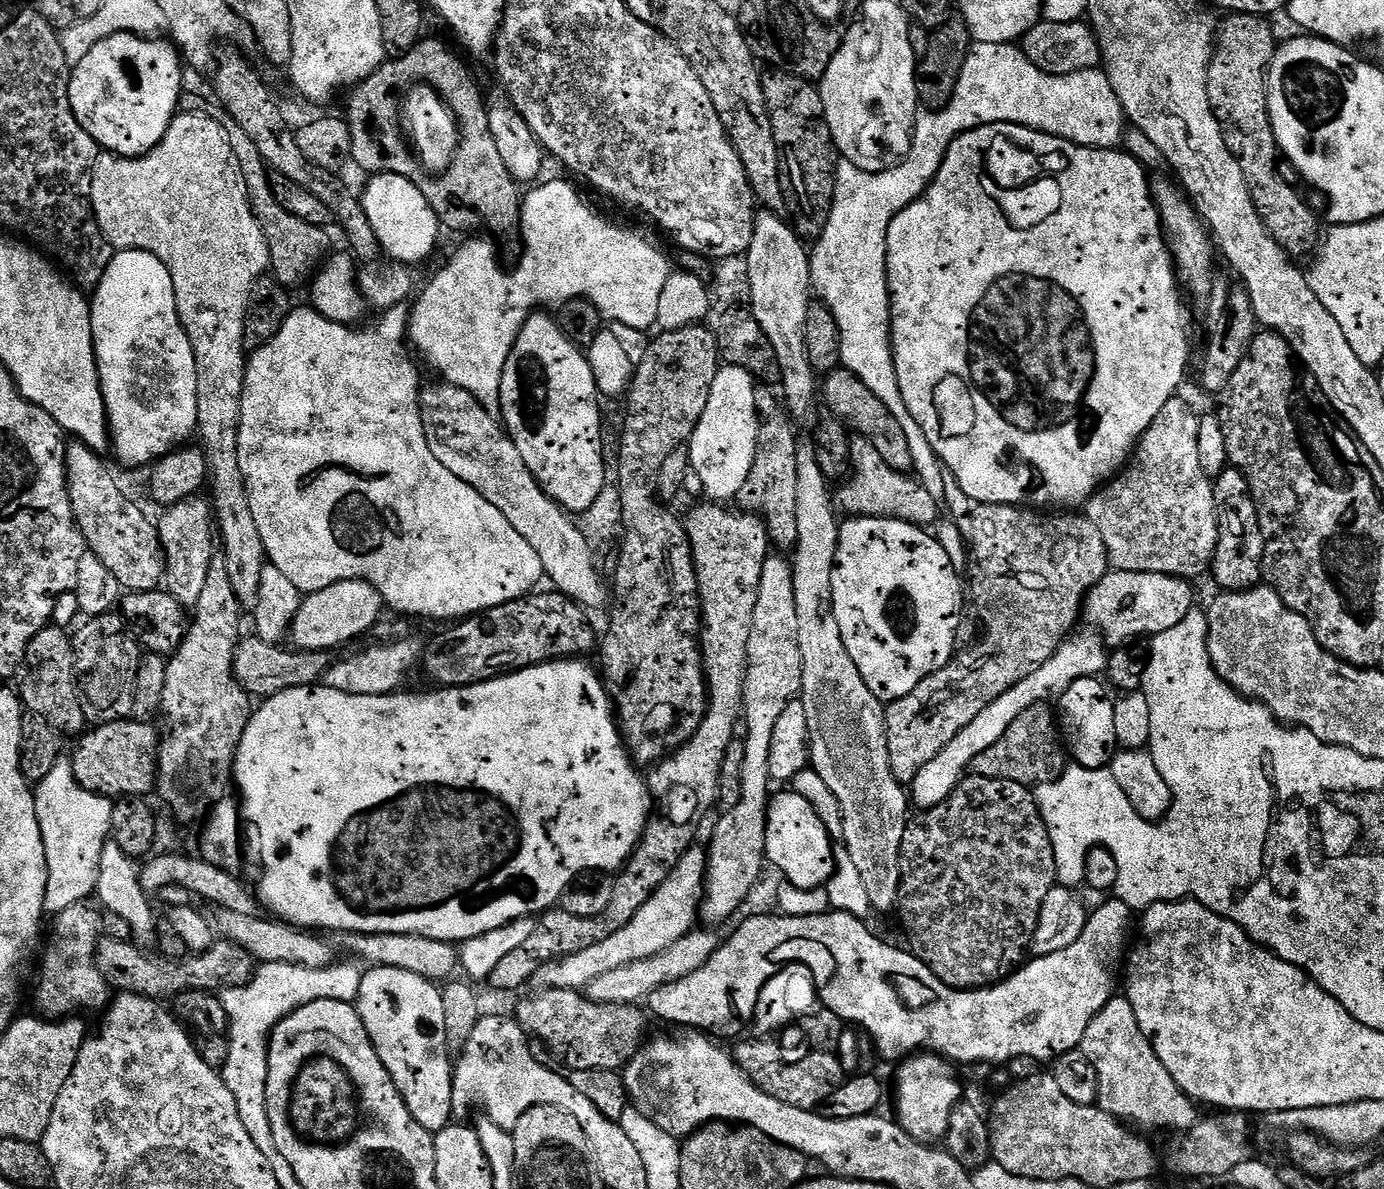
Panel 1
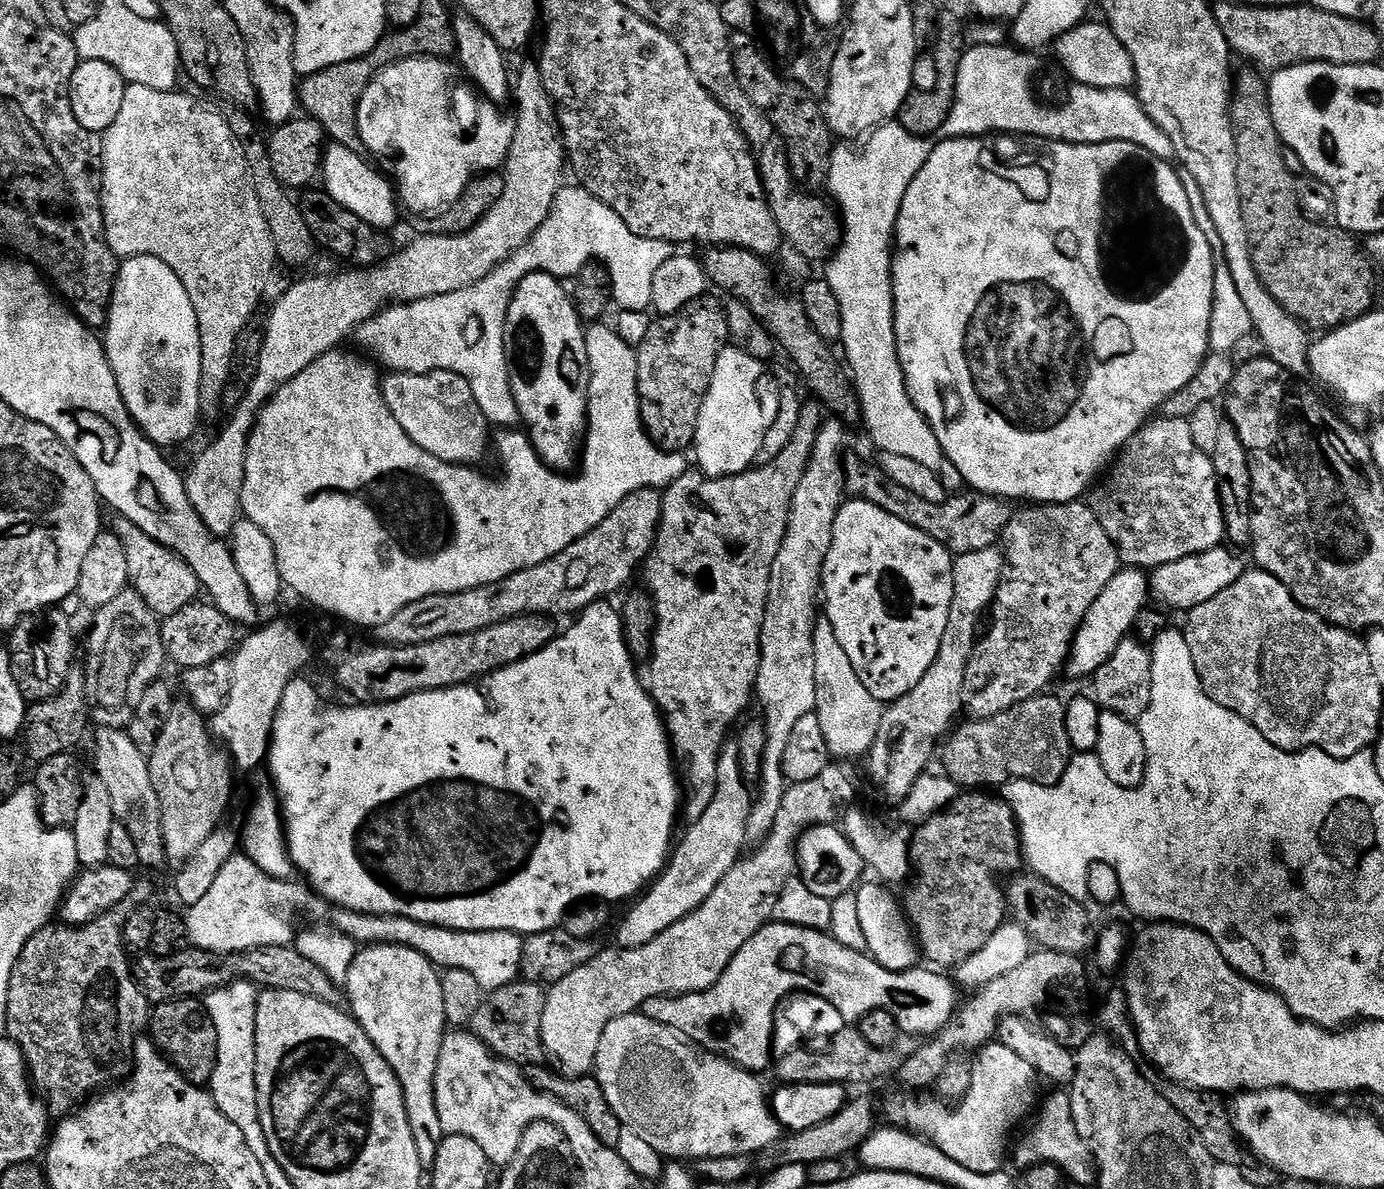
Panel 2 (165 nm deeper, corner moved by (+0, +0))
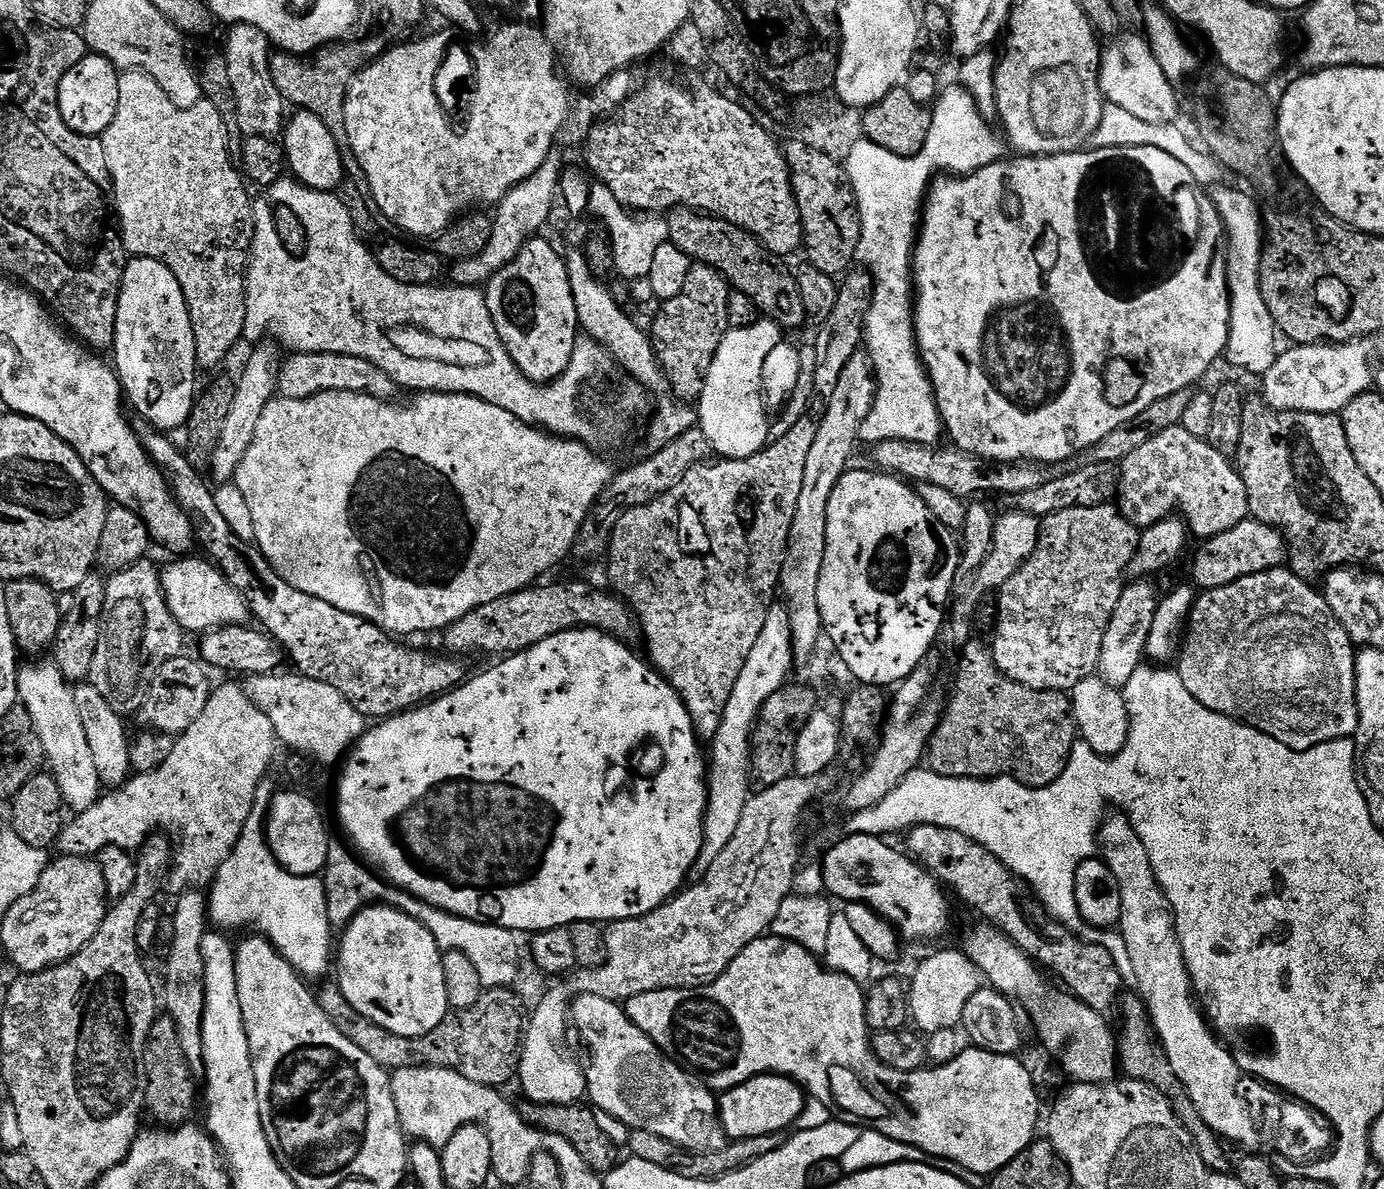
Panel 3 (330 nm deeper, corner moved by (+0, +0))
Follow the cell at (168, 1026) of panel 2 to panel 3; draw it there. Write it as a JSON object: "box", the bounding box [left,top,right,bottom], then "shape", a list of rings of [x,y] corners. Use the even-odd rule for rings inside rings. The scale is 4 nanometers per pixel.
{"box":[144,1014,197,1126],"shape":[[[167,1014],[157,1015],[150,1026],[144,1051],[146,1062],[146,1094],[144,1106],[147,1115],[156,1116],[160,1126],[179,1126],[189,1119],[196,1104],[197,1077],[188,1064],[186,1054],[182,1054],[182,1042],[178,1042],[178,1030]]]}

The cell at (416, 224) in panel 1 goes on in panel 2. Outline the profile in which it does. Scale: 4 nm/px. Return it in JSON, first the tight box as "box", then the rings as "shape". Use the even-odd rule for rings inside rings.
{"box":[320,142,399,230],"shape":[[[335,142],[329,143],[325,147],[324,158],[321,164],[320,178],[321,181],[324,180],[322,186],[340,206],[344,206],[352,214],[356,214],[362,221],[369,222],[375,228],[388,230],[396,222],[396,214],[399,210],[398,194],[392,182],[379,169],[376,169],[374,166],[373,169],[367,162],[370,163],[361,153],[354,152],[348,147]]]}

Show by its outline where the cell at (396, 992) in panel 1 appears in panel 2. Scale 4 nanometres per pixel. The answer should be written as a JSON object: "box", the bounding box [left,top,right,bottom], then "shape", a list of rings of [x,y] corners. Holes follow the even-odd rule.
{"box":[346,943,446,1170],"shape":[[[372,943],[357,951],[346,985],[351,1015],[386,1058],[402,1086],[410,1134],[414,1134],[414,1146],[418,1146],[420,1165],[425,1170],[434,1166],[438,1146],[445,1137],[434,1100],[434,1074],[438,1074],[438,1054],[446,1035],[440,978],[436,965],[418,950],[401,944]]]}

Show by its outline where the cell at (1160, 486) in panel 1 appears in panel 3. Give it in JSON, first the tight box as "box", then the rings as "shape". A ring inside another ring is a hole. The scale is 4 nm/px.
{"box":[1118,428,1249,538],"shape":[[[1185,428],[1162,430],[1152,436],[1150,442],[1138,446],[1138,450],[1134,450],[1126,459],[1120,461],[1118,471],[1120,513],[1141,530],[1169,519],[1175,513],[1172,512],[1175,508],[1181,508],[1185,512],[1183,515],[1186,517],[1189,533],[1193,537],[1200,536],[1199,538],[1217,536],[1249,519],[1246,486],[1240,477],[1239,468],[1229,457],[1218,454],[1218,450],[1211,448],[1207,440],[1194,438],[1194,434],[1190,434],[1190,430]]]}

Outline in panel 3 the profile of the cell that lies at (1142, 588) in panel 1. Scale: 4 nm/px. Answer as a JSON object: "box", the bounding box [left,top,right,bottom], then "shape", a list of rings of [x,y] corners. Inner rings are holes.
{"box":[1191,518,1286,590],"shape":[[[1251,518],[1222,534],[1207,537],[1201,544],[1204,545],[1197,550],[1196,557],[1192,560],[1193,581],[1191,580],[1200,590],[1221,588],[1230,582],[1238,582],[1238,578],[1279,568],[1286,560],[1284,533]]]}

